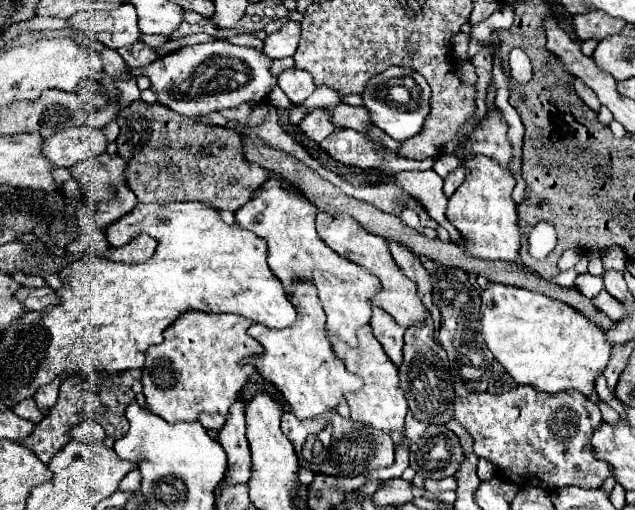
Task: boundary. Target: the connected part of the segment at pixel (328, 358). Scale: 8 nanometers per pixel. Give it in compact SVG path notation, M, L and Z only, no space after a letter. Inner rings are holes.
M298 280L292 296L288 298L292 302L292 306L296 308L298 312L298 318L296 318L296 324L288 326L288 328L268 328L264 324L258 324L258 322L252 322L252 328L250 328L250 336L256 338L262 346L264 346L264 352L260 356L252 356L252 360L248 360L252 366L258 368L258 372L272 384L276 384L276 388L284 394L284 398L288 400L292 412L304 420L304 418L316 418L328 410L336 410L338 402L344 398L346 392L356 392L362 388L362 380L348 372L344 362L336 358L326 334L324 334L324 328L326 328L326 314L320 306L320 300L318 300L318 294L316 294L316 288L312 288L312 282L310 280Z

